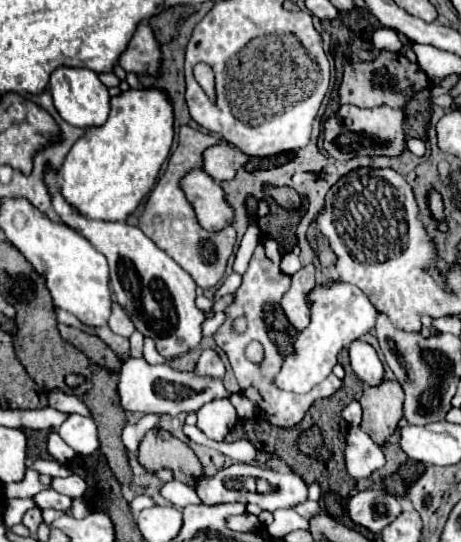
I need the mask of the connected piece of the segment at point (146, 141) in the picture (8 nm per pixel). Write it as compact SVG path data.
M130 89L112 99L112 111L102 127L92 127L74 143L60 167L60 195L86 219L126 221L142 199L152 191L162 163L166 161L174 139L174 113L166 93L158 89Z

